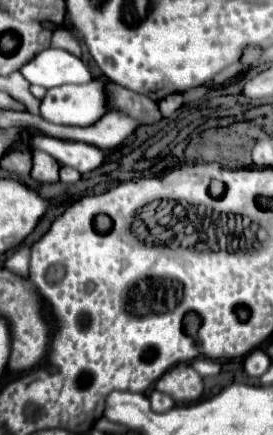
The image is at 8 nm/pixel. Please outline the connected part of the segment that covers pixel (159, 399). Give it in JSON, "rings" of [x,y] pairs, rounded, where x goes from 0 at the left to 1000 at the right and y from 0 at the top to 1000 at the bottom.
{"rings":[[[557,897],[542,915],[549,915],[549,929],[557,929],[564,947],[615,947],[637,933],[637,920],[615,906],[579,901],[579,897]]]}

